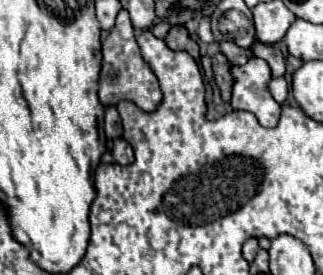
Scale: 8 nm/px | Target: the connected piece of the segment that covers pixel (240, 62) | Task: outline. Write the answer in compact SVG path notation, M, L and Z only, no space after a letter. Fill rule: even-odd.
M222 42L220 50L224 52L224 56L230 60L232 66L244 66L244 62L248 62L254 54L248 48L240 48L234 42Z

